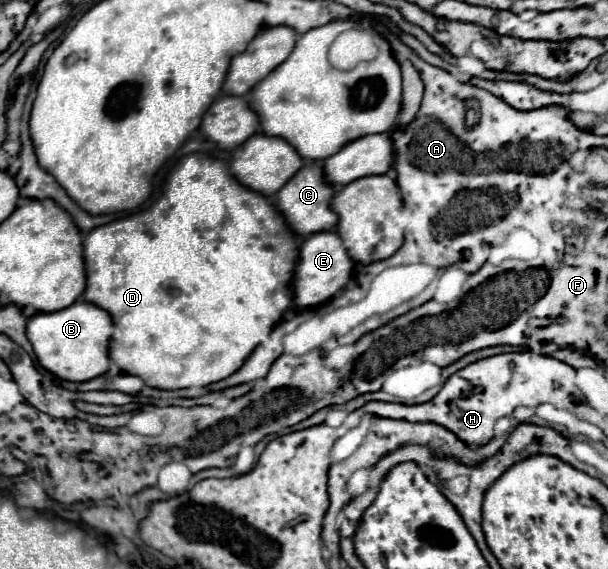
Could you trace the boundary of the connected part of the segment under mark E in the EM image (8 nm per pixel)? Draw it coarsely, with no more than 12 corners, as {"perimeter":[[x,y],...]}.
{"perimeter":[[336,231],[302,239],[294,305],[330,301],[354,263]]}

